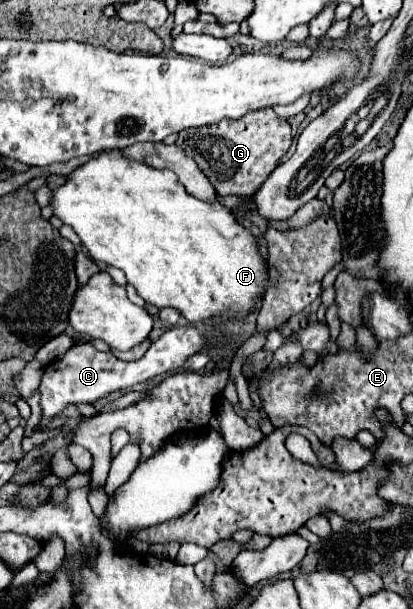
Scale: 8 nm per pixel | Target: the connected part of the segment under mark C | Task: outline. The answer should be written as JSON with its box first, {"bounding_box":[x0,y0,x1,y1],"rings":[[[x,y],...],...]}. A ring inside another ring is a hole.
{"bounding_box":[40,327,206,427],"rings":[[[176,327],[160,335],[158,341],[150,345],[146,355],[138,361],[122,361],[114,357],[112,353],[102,353],[90,343],[72,345],[60,359],[48,363],[42,383],[40,383],[40,407],[42,417],[40,425],[44,427],[50,419],[58,417],[68,405],[80,405],[80,403],[96,403],[102,397],[108,397],[114,391],[128,389],[136,383],[144,383],[156,375],[180,369],[186,361],[186,357],[200,353],[206,345],[206,339],[194,329],[194,327]]]}

